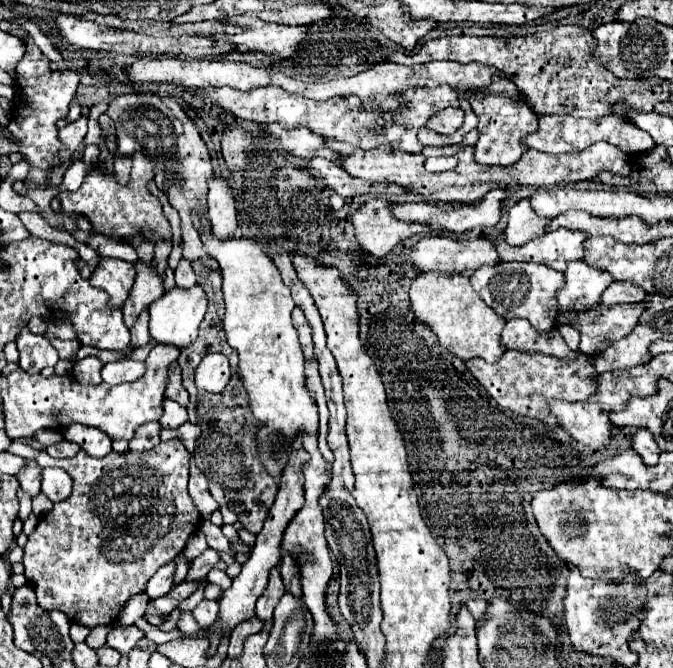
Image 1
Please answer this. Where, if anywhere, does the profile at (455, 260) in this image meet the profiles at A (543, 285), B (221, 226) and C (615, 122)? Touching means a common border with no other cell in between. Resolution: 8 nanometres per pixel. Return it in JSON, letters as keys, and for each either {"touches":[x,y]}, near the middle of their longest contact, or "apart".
{"A":{"touches":[486,265]},"B":"apart","C":"apart"}

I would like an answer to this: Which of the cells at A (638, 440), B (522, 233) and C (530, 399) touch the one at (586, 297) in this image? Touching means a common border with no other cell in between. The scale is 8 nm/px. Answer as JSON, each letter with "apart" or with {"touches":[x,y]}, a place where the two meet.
{"A":"apart","B":"apart","C":"apart"}

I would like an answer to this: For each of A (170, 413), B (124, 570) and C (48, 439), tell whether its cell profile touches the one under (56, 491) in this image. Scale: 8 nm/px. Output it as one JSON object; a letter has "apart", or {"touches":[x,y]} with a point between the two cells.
{"A":"apart","B":{"touches":[67,474]},"C":"apart"}

